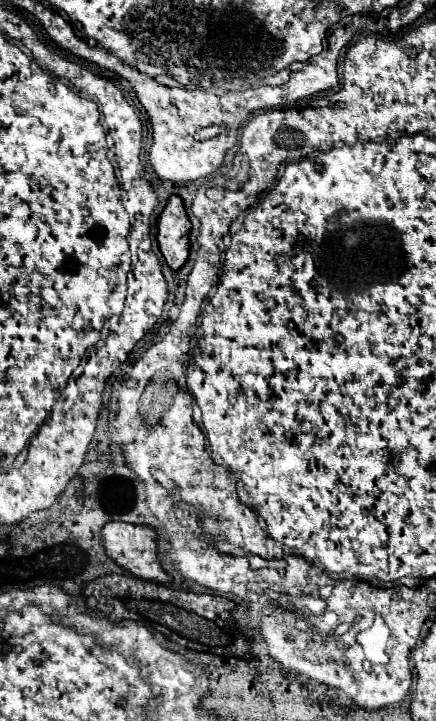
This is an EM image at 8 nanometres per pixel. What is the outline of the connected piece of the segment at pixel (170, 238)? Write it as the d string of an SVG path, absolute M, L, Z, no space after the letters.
M172 196L158 220L158 244L172 270L182 268L190 250L190 218L186 218L184 204L180 196Z

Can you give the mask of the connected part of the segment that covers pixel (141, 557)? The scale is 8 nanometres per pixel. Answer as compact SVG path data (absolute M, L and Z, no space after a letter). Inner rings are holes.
M110 522L102 530L102 540L104 540L106 554L116 564L120 564L122 568L128 568L128 572L132 572L134 576L144 578L144 580L162 582L162 584L172 582L172 576L162 570L160 558L156 554L158 534L156 534L156 530L152 526L136 526L136 524L126 524L126 522Z

